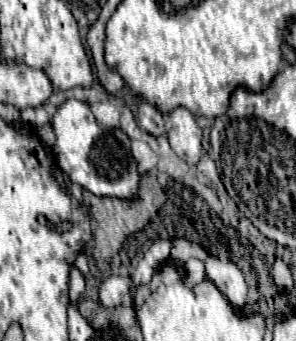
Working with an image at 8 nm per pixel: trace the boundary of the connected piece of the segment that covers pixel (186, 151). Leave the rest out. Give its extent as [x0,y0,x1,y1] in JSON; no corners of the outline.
[164,109,202,165]

